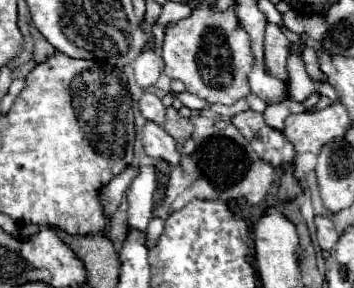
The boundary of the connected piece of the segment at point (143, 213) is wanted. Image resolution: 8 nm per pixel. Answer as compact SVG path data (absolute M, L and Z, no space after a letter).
M146 165L140 167L138 175L134 177L130 189L128 189L128 225L136 229L146 229L148 221L152 219L152 197L156 191L156 167Z

